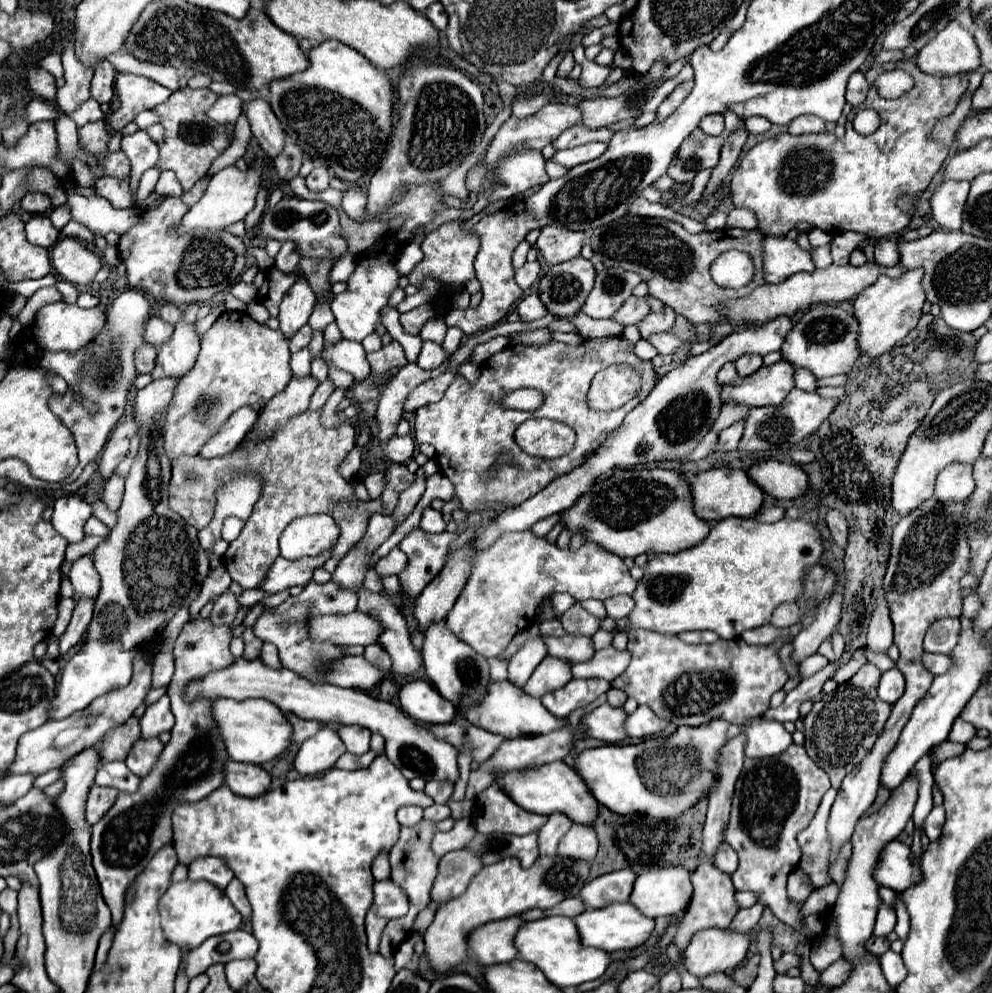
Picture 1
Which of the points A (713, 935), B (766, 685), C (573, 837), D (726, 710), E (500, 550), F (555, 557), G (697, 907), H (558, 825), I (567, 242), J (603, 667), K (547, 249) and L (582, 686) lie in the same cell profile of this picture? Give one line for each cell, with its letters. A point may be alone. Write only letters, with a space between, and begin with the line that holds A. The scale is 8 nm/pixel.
A
B D
C
E F
G
H
I K
J
L

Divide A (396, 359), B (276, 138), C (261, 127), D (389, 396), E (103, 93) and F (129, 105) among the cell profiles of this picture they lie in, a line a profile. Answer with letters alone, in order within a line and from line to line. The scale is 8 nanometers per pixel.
A
B C
D
E
F

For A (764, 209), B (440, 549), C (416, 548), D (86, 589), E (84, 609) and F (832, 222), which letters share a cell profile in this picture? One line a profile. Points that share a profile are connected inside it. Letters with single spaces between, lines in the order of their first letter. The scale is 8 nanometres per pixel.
A F
B C
D
E

